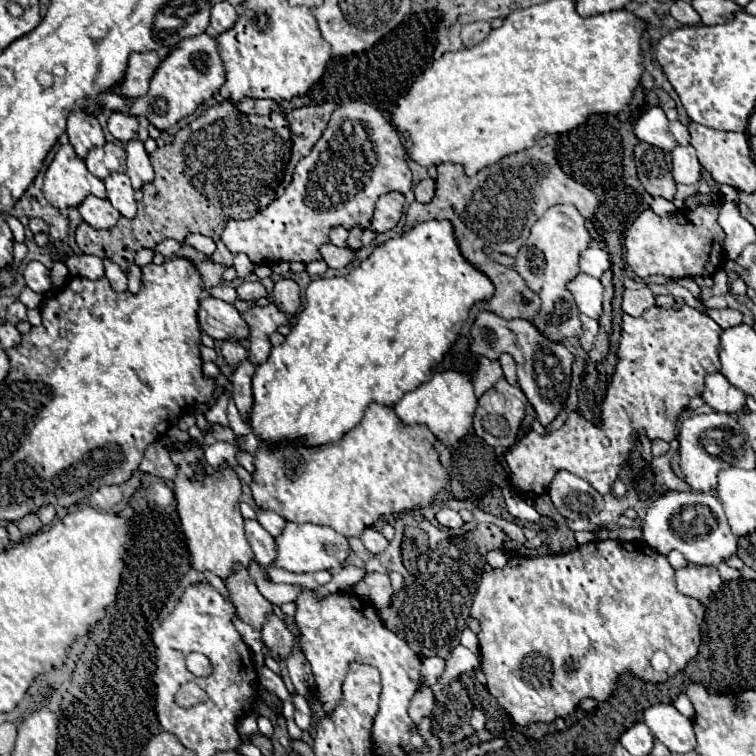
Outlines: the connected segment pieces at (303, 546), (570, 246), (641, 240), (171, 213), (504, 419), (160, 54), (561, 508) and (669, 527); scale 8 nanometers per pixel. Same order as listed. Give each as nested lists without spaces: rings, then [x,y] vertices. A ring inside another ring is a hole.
[[[288,522],[284,532],[276,538],[278,546],[278,558],[274,566],[290,572],[314,572],[314,570],[328,570],[328,568],[340,568],[342,562],[350,554],[348,538],[332,530],[330,526],[320,524],[294,524]]]
[[[560,204],[548,208],[548,212],[532,226],[530,238],[526,244],[518,250],[518,256],[506,256],[500,252],[490,252],[486,248],[486,254],[500,264],[506,264],[508,268],[514,268],[526,282],[526,286],[540,296],[540,312],[530,322],[552,342],[564,342],[570,338],[576,338],[584,332],[580,310],[568,290],[568,282],[580,272],[578,270],[578,256],[580,252],[590,244],[590,234],[584,226],[582,214],[570,206]]]
[[[720,204],[698,206],[694,210],[683,208],[675,213],[674,220],[670,220],[656,216],[650,208],[644,210],[626,232],[626,264],[640,278],[656,274],[666,278],[712,276],[724,254],[724,232],[716,222],[718,212]]]
[[[228,100],[214,104],[202,116],[180,128],[170,146],[156,148],[150,154],[156,178],[144,186],[138,216],[134,220],[120,218],[112,230],[94,230],[92,226],[80,224],[76,244],[84,254],[110,258],[128,274],[140,248],[154,248],[166,238],[184,242],[188,232],[200,232],[210,236],[218,246],[214,262],[232,266],[234,256],[220,240],[228,216],[238,216],[240,220],[252,218],[274,200],[278,178],[284,178],[290,160],[290,150],[290,124],[284,112],[248,116]],[[194,176],[204,176],[204,194],[192,184]]]
[[[500,378],[478,400],[478,408],[476,408],[476,416],[474,416],[474,430],[486,444],[496,448],[498,452],[506,452],[516,442],[516,436],[518,436],[518,430],[520,430],[520,424],[524,418],[524,410],[526,410],[524,392],[518,386],[510,386],[504,378]]]
[[[160,48],[160,50],[152,50],[152,52],[134,52],[130,54],[130,62],[128,62],[128,70],[126,76],[122,80],[122,84],[118,84],[114,88],[114,92],[126,96],[126,98],[138,98],[144,96],[148,92],[148,84],[152,74],[156,72],[158,64],[170,54],[170,48]]]
[[[562,470],[550,482],[548,494],[556,506],[556,510],[568,518],[592,518],[604,508],[602,494],[598,494],[586,480]]]
[[[668,492],[656,500],[642,524],[642,542],[660,554],[678,550],[690,564],[718,566],[736,554],[736,534],[730,530],[722,502],[706,492]]]

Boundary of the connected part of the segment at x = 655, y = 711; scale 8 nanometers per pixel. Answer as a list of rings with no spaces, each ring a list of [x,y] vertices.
[[[654,704],[644,712],[644,722],[670,752],[690,752],[696,748],[692,720],[682,716],[672,704]]]

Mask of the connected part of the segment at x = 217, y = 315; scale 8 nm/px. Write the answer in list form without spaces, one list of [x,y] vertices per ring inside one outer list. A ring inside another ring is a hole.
[[[206,296],[200,302],[198,320],[202,330],[216,340],[244,340],[250,336],[250,326],[244,322],[234,304]]]

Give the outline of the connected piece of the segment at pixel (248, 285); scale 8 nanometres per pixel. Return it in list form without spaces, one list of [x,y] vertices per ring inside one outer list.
[[[244,280],[242,284],[238,284],[236,290],[238,290],[240,300],[250,300],[250,302],[256,302],[256,300],[268,296],[266,288],[260,282],[250,282],[250,280]]]

